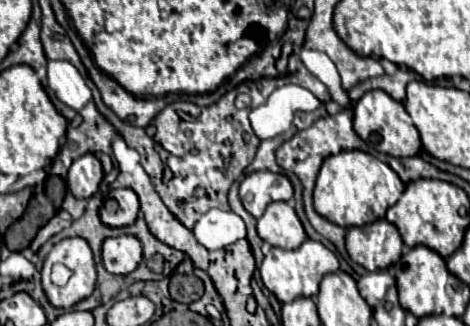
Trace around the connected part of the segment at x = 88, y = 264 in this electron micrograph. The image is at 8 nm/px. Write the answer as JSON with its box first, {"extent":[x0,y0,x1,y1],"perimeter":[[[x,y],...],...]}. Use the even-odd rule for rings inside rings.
{"extent":[41,237,97,309],"perimeter":[[[67,237],[67,239],[59,241],[49,251],[41,271],[41,284],[45,289],[45,293],[47,293],[47,299],[51,301],[53,307],[63,307],[63,309],[69,309],[75,303],[79,303],[81,299],[89,297],[95,289],[95,279],[97,279],[97,273],[95,273],[93,253],[91,253],[91,247],[87,245],[87,241],[83,241],[83,237]],[[53,263],[63,263],[65,267],[71,269],[71,277],[69,277],[65,287],[57,287],[57,285],[51,283],[51,267],[53,267]]]}

